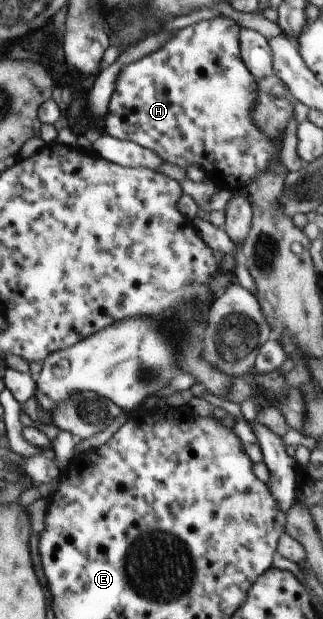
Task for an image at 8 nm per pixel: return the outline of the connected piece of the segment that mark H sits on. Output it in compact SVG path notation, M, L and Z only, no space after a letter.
M217 16L213 20L193 24L183 29L178 30L174 34L174 38L166 43L164 48L160 48L156 54L150 54L134 64L128 64L122 74L118 77L115 91L112 93L107 113L105 114L104 132L110 136L116 137L123 141L132 141L148 150L152 150L159 154L165 162L176 164L184 169L190 165L202 167L205 176L217 186L218 190L228 189L232 192L247 188L247 184L260 172L264 172L269 165L269 162L274 158L280 158L282 148L282 139L276 141L269 139L259 128L256 128L255 122L252 120L251 112L253 111L255 100L257 97L257 80L248 70L241 57L239 45L239 24L232 19L224 16Z

